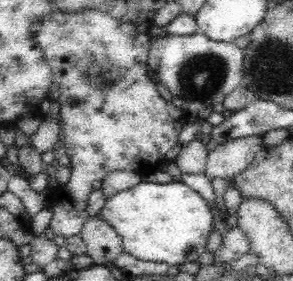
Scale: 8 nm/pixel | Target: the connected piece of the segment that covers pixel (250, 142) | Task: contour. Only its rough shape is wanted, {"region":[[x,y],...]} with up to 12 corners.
{"region":[[249,135],[221,143],[208,153],[204,174],[229,180],[264,148]]}

